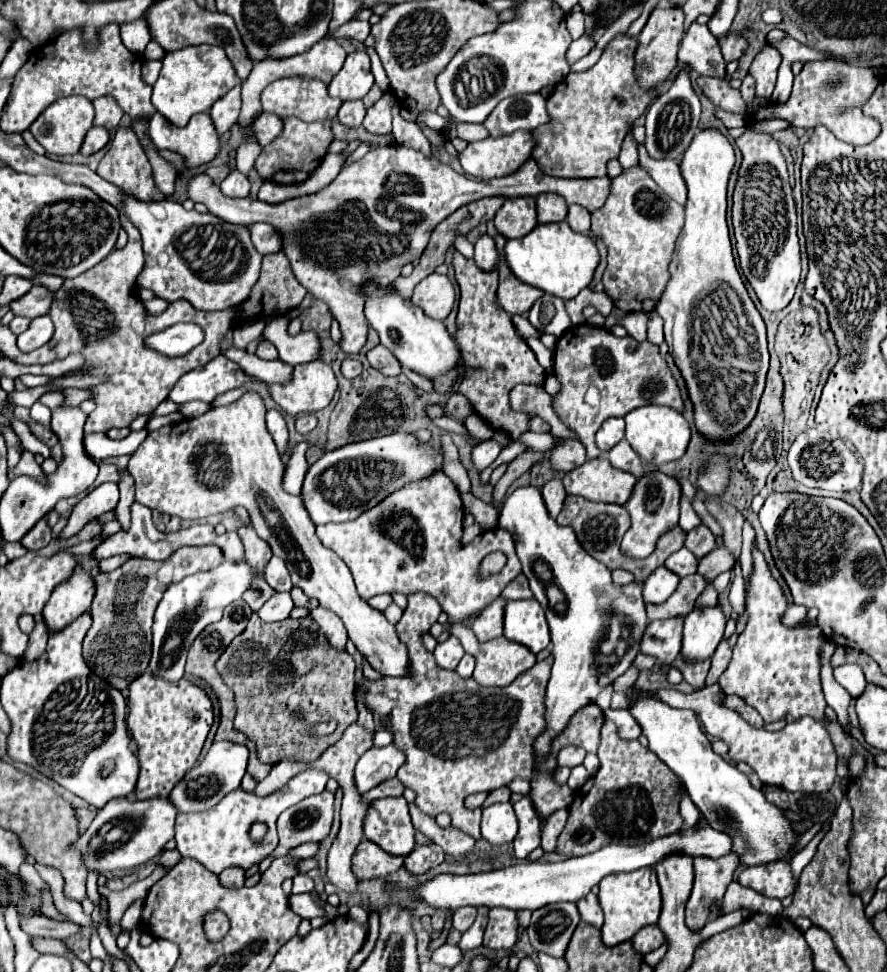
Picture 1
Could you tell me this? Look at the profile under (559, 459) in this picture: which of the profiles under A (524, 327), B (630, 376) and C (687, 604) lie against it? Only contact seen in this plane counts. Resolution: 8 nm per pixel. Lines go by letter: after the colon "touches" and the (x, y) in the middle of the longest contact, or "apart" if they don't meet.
A: apart
B: touches (584, 447)
C: apart

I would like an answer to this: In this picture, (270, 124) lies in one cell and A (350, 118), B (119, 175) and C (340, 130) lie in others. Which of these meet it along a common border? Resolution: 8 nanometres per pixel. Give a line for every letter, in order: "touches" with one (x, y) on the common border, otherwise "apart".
A: apart
B: apart
C: apart

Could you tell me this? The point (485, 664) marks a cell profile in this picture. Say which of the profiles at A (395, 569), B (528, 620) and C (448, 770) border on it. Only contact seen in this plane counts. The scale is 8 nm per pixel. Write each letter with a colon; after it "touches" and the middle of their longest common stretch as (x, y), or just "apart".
A: touches (454, 623)
B: touches (519, 643)
C: touches (500, 686)

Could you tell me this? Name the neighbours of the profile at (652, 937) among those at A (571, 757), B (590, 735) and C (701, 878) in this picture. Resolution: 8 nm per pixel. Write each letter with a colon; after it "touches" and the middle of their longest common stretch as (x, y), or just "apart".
A: apart
B: apart
C: apart

